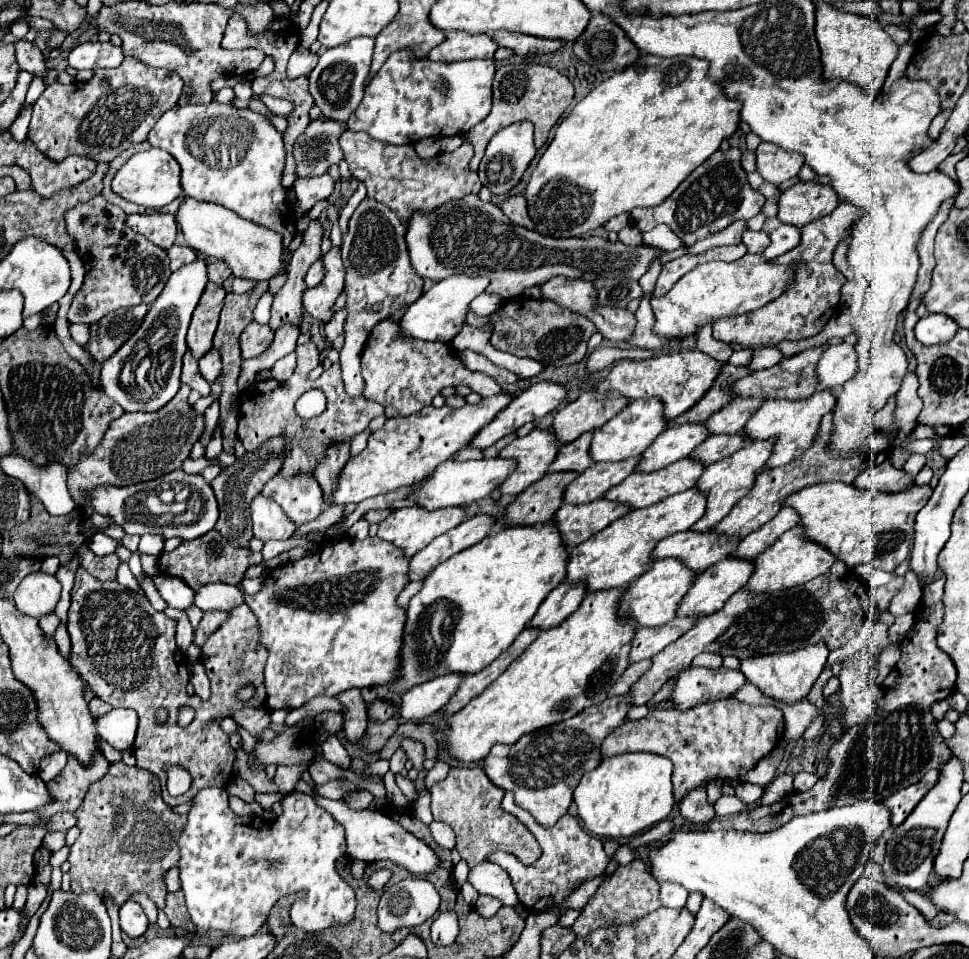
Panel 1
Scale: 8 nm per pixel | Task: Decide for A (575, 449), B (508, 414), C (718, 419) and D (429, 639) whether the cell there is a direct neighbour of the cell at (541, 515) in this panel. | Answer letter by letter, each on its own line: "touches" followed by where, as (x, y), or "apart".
A: touches (562, 471)
B: apart
C: apart
D: touches (528, 526)

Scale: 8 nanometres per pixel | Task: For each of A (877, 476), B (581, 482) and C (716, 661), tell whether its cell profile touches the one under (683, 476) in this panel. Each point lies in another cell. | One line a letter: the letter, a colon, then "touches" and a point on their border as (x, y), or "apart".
A: apart
B: touches (617, 483)
C: apart

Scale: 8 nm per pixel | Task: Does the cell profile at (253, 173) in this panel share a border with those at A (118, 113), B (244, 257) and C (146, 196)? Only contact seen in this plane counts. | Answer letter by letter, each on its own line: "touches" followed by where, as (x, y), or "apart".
A: touches (158, 119)
B: touches (240, 216)
C: touches (178, 165)

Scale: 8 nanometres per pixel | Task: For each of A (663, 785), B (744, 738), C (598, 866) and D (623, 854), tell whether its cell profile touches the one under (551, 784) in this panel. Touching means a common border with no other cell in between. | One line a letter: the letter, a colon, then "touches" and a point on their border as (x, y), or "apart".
A: touches (580, 780)
B: touches (607, 736)
C: touches (530, 812)
D: apart

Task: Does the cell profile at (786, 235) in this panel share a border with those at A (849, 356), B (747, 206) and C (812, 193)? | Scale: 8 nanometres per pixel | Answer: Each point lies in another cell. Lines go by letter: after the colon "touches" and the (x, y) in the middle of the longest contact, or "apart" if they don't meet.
A: apart
B: apart
C: touches (792, 224)

